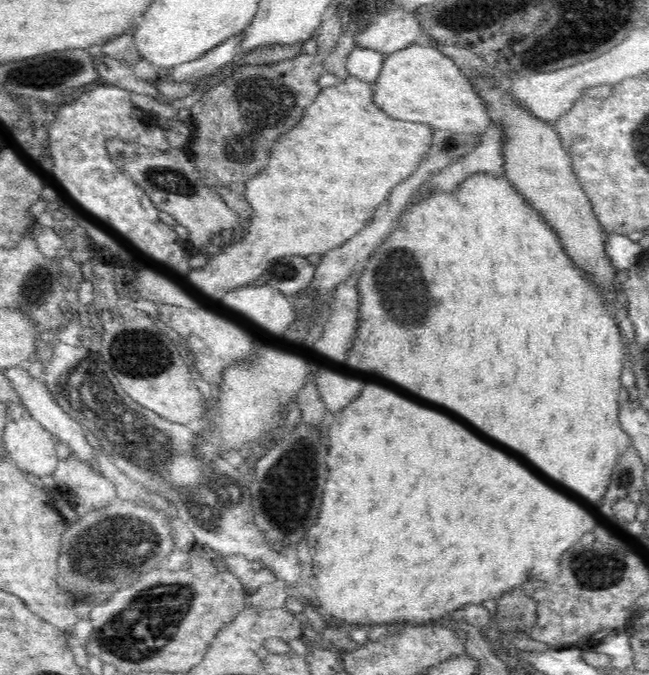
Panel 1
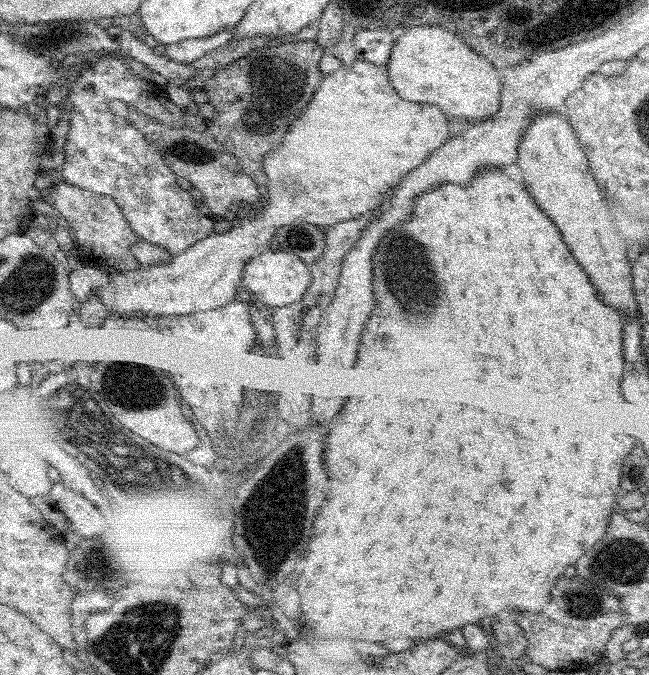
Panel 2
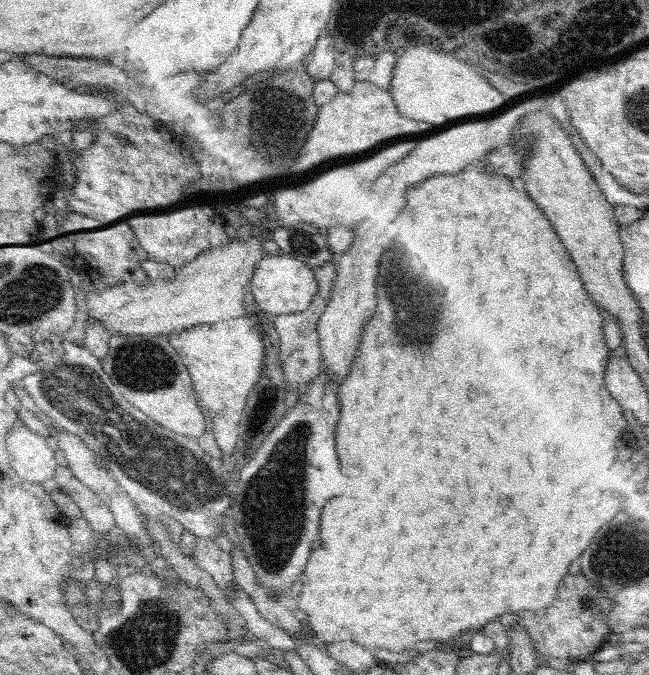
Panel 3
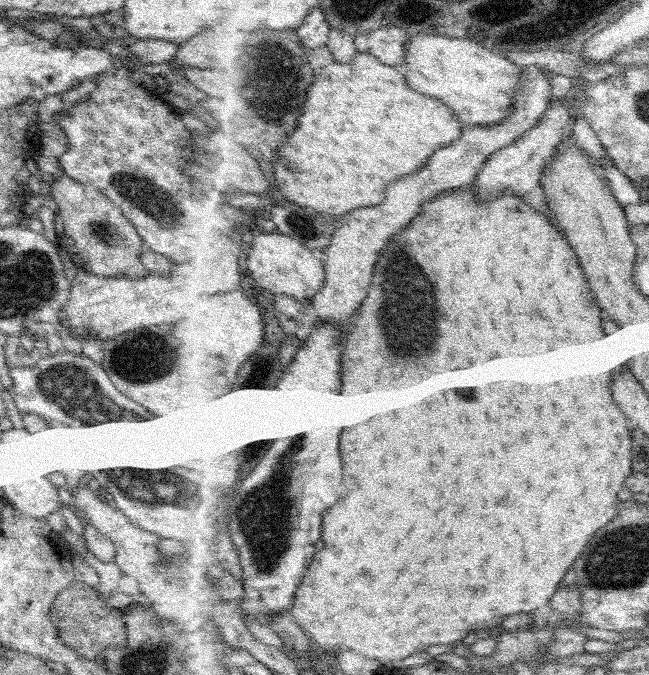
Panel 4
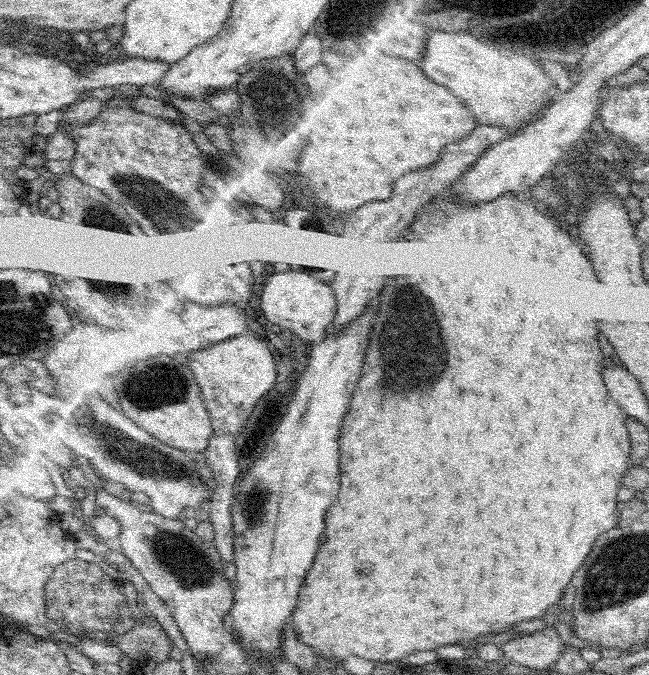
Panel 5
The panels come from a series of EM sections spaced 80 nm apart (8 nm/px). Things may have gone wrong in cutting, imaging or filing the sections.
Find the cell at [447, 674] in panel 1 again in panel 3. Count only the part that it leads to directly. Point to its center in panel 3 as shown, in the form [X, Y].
[476, 671]

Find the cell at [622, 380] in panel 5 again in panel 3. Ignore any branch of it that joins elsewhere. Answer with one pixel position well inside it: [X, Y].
[623, 380]

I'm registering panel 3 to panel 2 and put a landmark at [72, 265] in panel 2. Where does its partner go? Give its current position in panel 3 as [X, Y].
[75, 276]

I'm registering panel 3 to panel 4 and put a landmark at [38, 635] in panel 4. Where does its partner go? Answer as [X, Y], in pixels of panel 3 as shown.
[39, 605]

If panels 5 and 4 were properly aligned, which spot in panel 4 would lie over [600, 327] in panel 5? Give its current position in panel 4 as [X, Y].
[596, 300]

